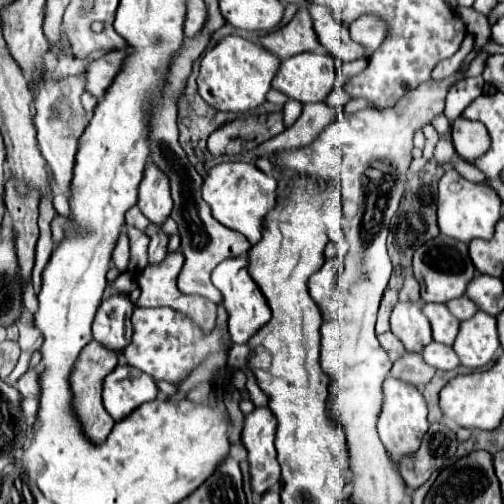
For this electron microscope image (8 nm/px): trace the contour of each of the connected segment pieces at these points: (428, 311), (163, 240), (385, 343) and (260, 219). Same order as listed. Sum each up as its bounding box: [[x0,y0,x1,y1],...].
[[422,304,460,346],[146,224,168,264],[378,332,406,360],[202,162,276,246]]

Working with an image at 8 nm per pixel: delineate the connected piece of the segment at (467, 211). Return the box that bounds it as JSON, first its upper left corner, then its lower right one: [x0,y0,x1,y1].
[438,168,500,242]

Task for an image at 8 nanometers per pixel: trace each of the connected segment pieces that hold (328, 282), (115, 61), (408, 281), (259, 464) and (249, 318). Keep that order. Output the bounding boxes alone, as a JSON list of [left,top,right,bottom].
[[308,260,336,302],[82,50,126,98],[400,274,420,300],[242,408,280,494],[212,256,270,344]]

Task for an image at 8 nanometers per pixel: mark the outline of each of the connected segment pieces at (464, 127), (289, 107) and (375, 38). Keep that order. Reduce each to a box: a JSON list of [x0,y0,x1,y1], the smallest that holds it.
[[452,116,490,162],[284,100,302,126],[350,16,386,54]]

